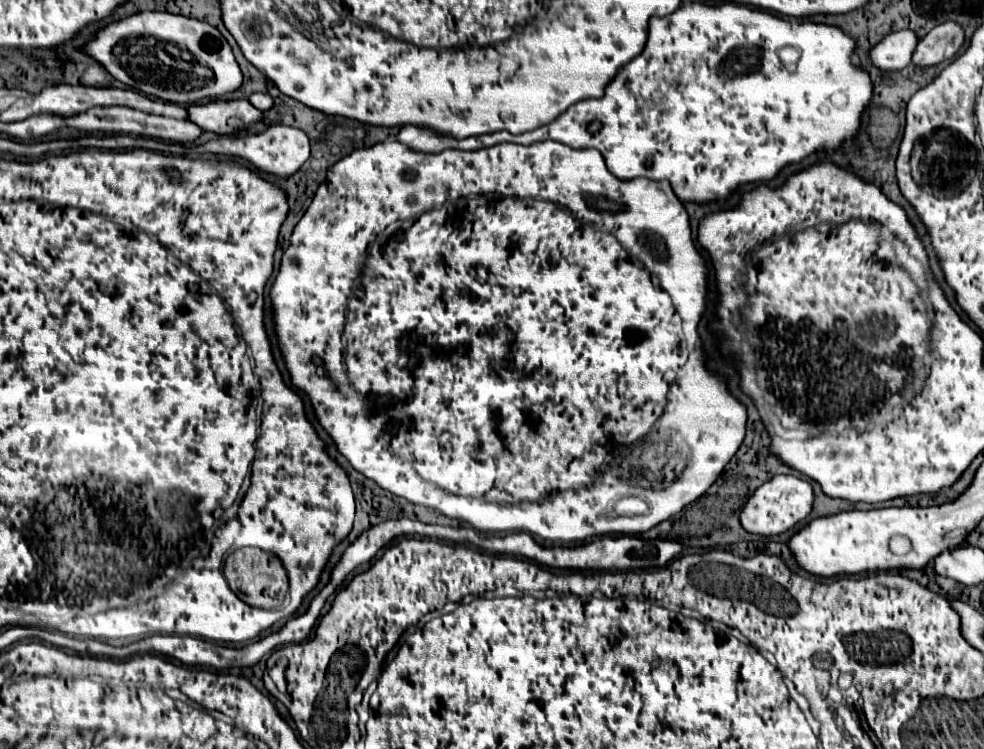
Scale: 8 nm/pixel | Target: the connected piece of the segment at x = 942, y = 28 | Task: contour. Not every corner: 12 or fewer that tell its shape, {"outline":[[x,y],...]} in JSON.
{"outline":[[957,21],[933,27],[917,45],[919,67],[953,59],[965,43]]}

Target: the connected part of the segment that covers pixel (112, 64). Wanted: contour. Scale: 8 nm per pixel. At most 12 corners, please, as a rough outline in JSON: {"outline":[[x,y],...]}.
{"outline":[[143,11],[85,51],[109,73],[179,105],[243,75],[209,23]]}

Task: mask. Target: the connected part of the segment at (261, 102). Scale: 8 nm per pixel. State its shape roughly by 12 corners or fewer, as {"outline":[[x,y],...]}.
{"outline":[[253,93],[249,97],[257,109],[269,111],[273,97],[267,93]]}

